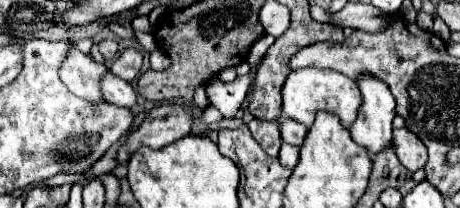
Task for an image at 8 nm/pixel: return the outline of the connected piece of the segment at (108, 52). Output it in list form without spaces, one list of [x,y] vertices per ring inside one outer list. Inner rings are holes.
[[[101,40],[99,50],[105,60],[113,60],[117,56],[117,42],[115,40]]]

